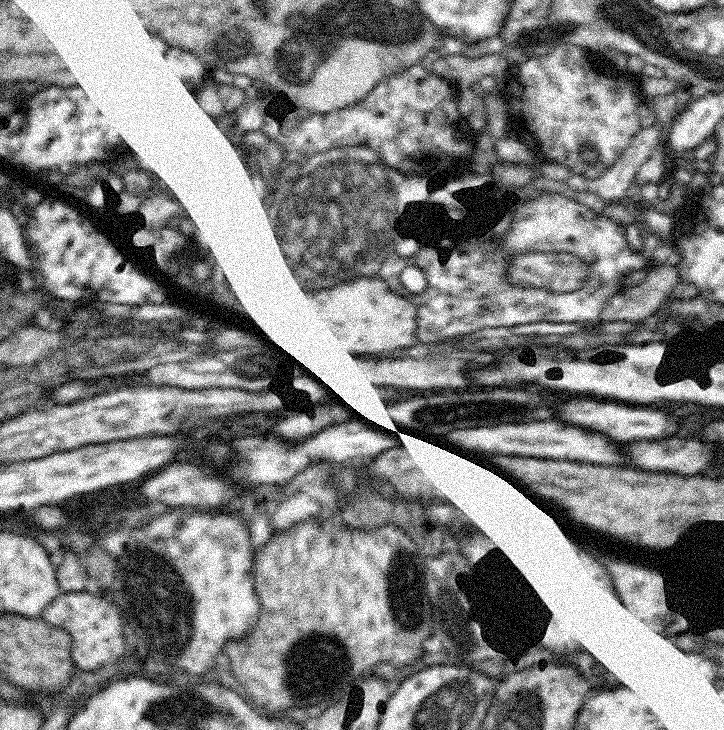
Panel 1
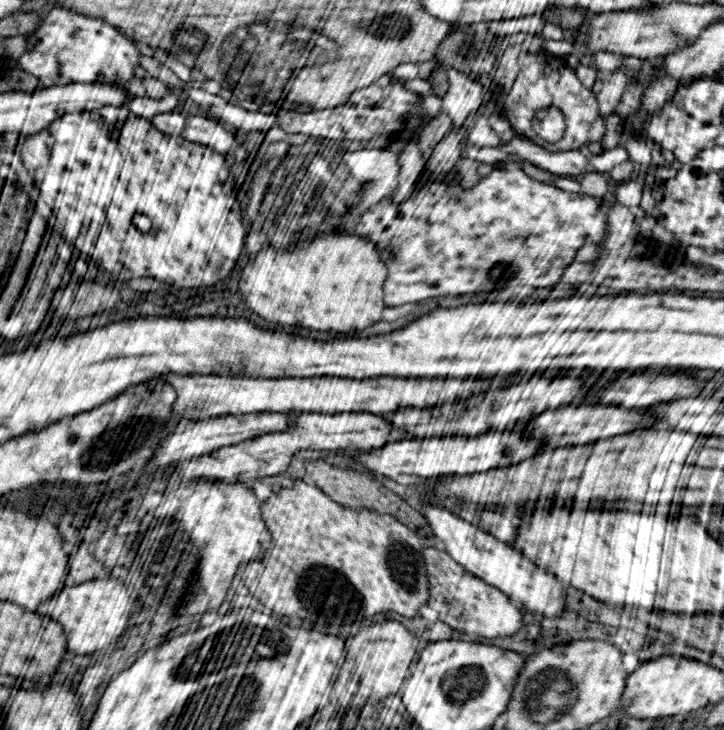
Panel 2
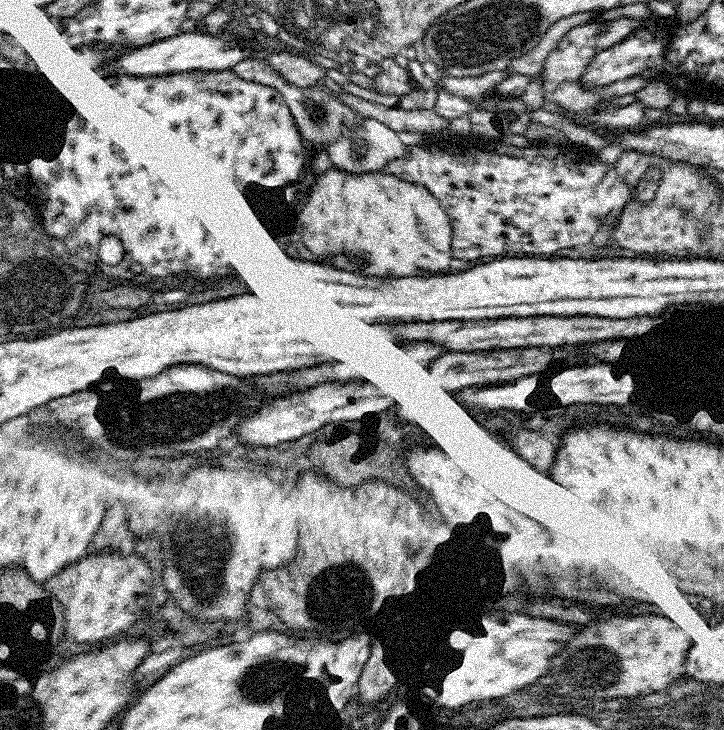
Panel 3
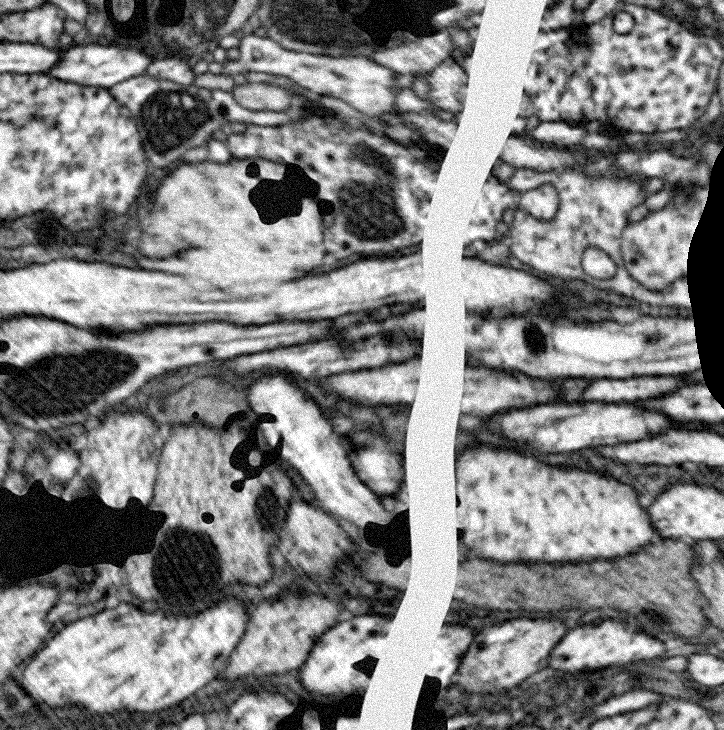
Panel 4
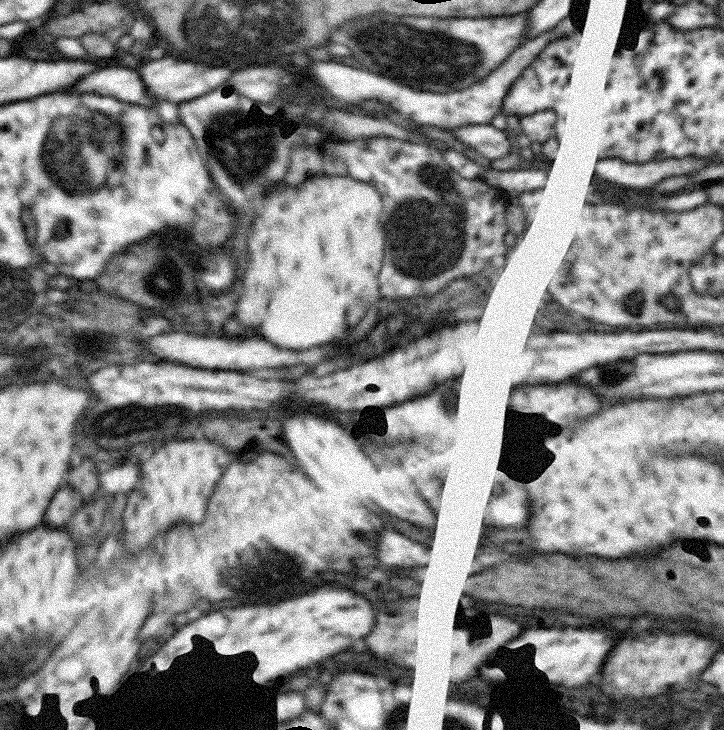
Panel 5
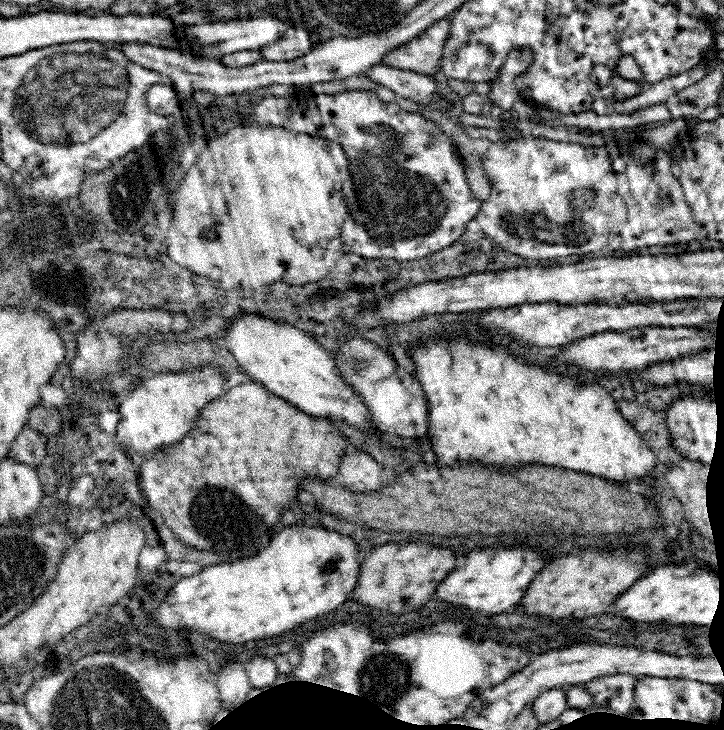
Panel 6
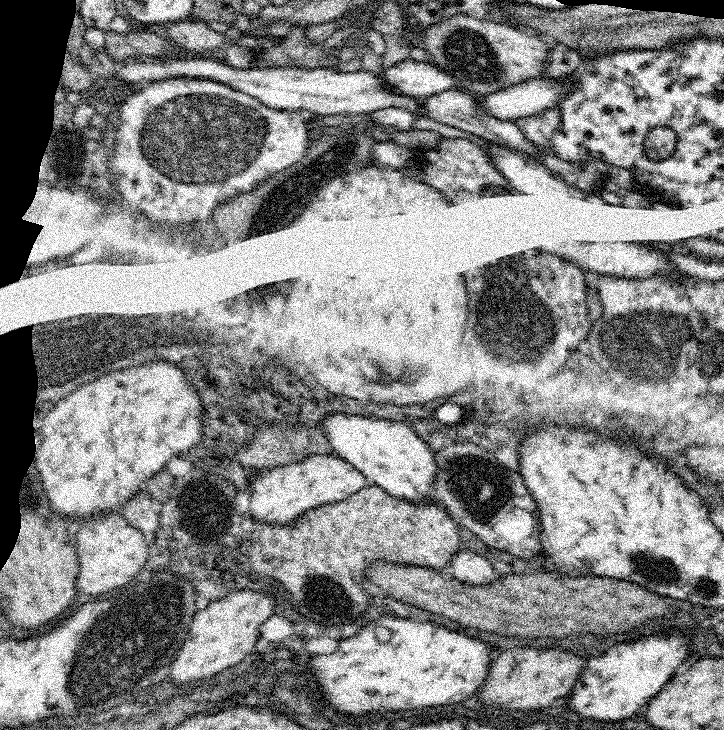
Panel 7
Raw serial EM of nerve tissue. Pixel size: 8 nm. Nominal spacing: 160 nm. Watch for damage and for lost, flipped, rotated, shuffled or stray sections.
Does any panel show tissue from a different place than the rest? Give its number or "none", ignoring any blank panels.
none

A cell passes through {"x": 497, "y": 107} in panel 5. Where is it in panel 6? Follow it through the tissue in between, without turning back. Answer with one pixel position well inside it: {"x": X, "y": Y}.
{"x": 423, "y": 55}

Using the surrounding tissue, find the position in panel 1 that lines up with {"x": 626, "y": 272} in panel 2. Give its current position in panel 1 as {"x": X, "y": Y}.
{"x": 661, "y": 308}

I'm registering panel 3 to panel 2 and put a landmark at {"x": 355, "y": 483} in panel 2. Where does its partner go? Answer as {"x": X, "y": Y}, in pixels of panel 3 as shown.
{"x": 373, "y": 470}

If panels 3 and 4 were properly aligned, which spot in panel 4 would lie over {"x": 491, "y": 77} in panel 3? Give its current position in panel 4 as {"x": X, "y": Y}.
{"x": 355, "y": 54}

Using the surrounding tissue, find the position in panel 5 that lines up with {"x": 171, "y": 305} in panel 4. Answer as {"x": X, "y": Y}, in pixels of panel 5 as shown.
{"x": 256, "y": 361}

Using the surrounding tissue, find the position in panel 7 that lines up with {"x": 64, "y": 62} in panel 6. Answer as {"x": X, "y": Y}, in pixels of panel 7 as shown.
{"x": 193, "y": 100}

